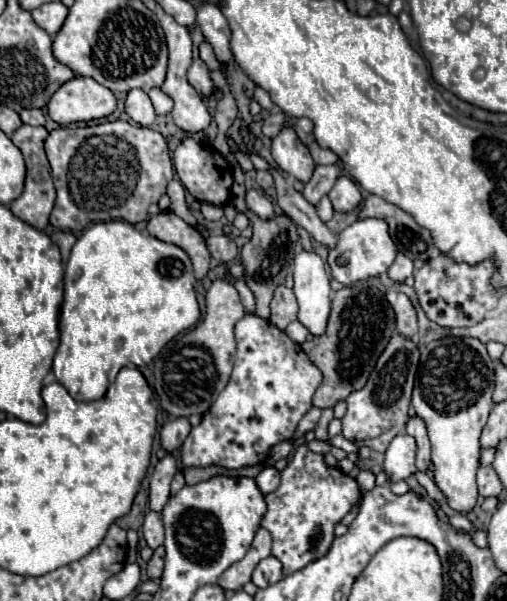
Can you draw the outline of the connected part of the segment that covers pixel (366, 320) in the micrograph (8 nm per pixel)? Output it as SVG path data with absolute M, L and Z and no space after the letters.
M377 278L363 280L353 286L337 290L331 304L331 316L325 334L315 336L311 342L301 344L309 360L323 372L323 384L313 396L313 406L319 410L333 408L339 400L347 400L351 392L361 390L371 370L375 368L377 358L391 340L393 330L395 330L395 312L389 306L383 292L383 284Z

